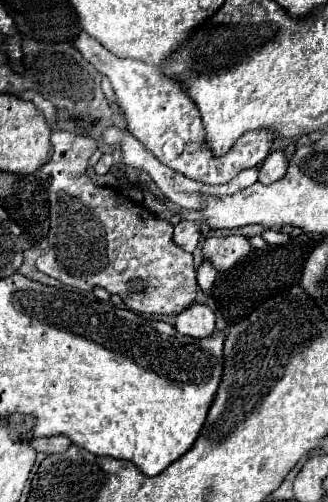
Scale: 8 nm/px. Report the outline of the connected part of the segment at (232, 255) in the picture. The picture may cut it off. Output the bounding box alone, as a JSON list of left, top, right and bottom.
[203,235,251,271]

